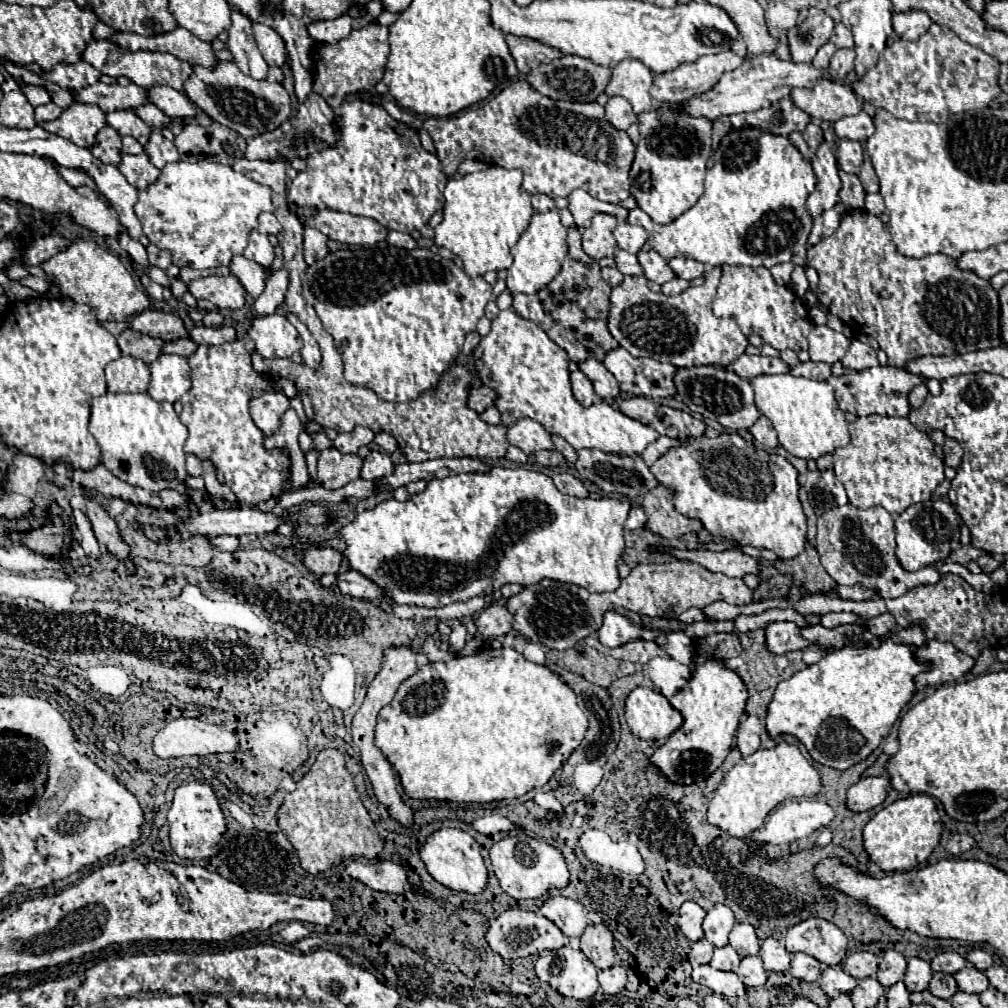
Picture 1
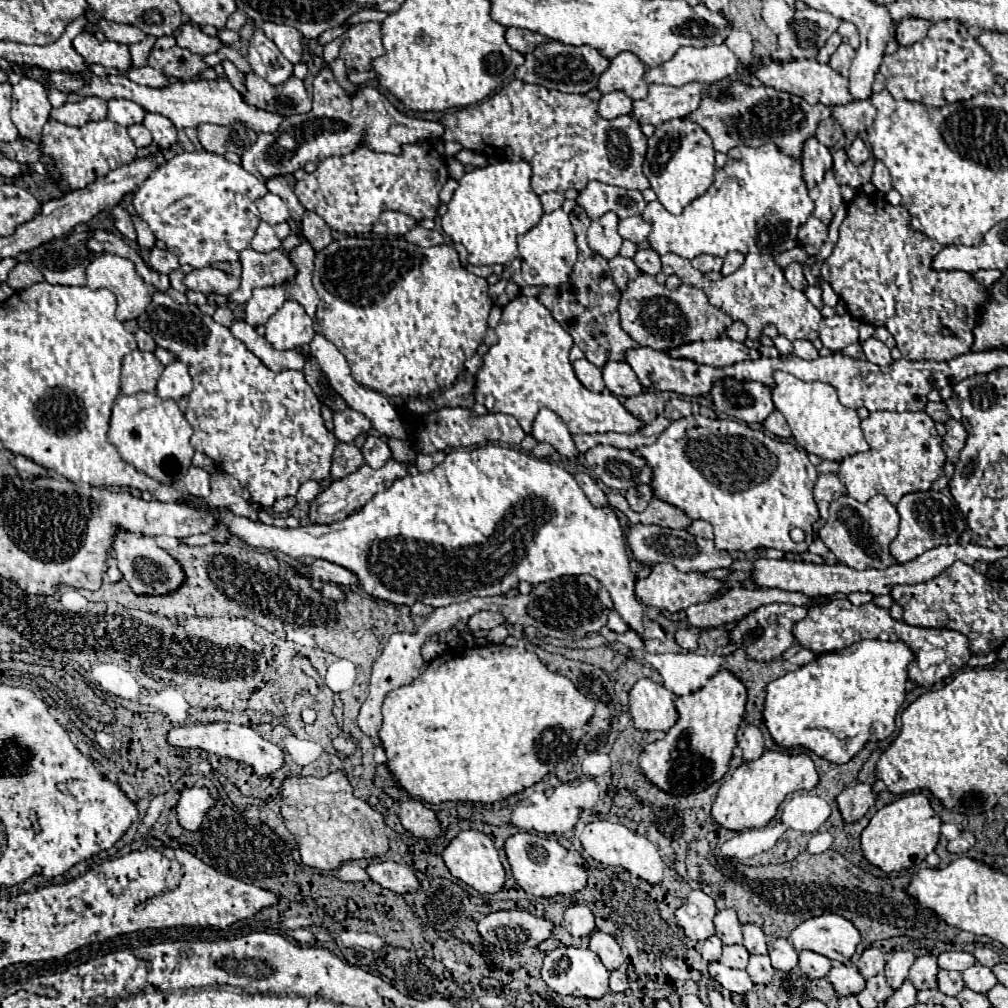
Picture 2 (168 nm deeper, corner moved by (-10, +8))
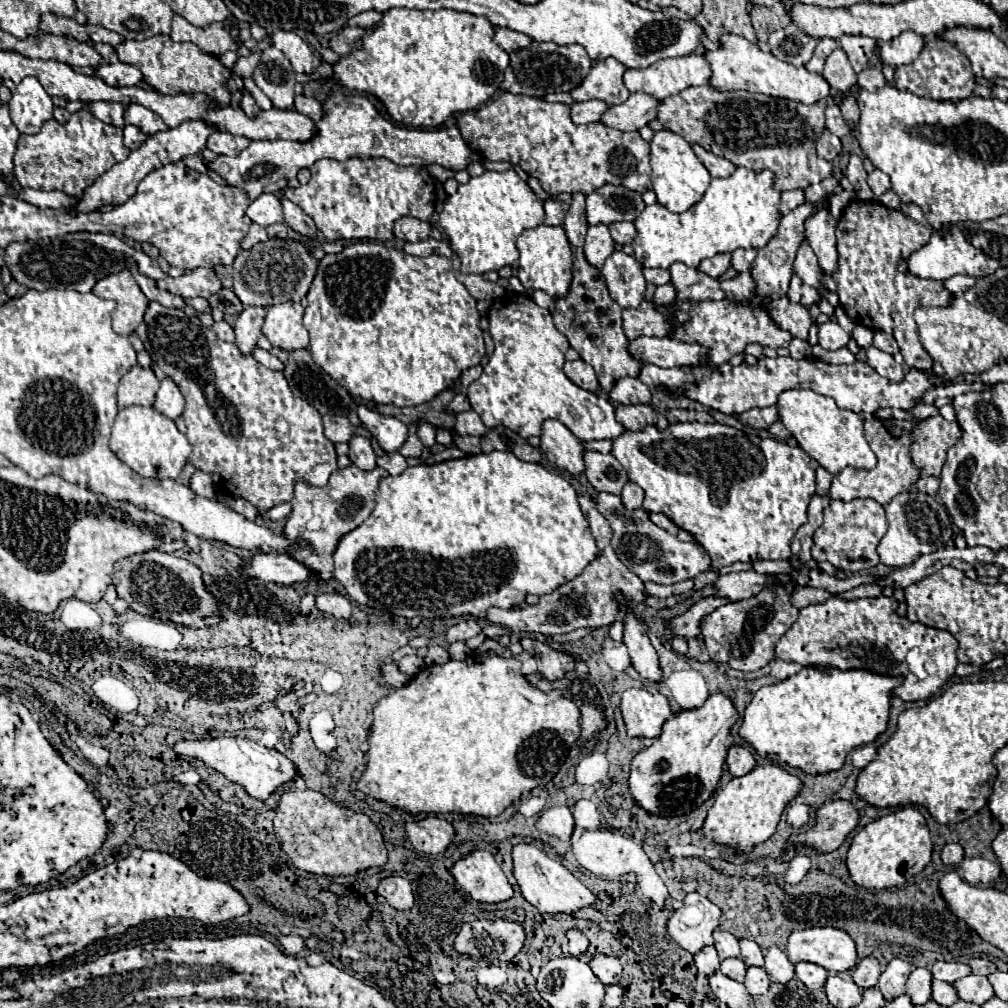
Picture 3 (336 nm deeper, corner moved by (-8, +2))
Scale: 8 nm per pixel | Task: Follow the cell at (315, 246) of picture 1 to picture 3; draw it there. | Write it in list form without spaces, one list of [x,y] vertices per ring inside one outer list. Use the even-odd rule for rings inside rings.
[[[282,198],[280,202],[282,202],[282,208],[284,208],[284,220],[286,220],[286,224],[288,224],[292,230],[300,232],[302,236],[314,238],[314,236],[316,236],[316,226],[312,224],[312,218],[310,218],[300,206],[292,204],[290,200]]]

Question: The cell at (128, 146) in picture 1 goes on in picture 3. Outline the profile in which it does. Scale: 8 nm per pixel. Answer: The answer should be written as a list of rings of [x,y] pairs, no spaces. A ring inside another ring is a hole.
[[[124,126],[124,146],[126,148],[130,148],[130,150],[136,150],[144,140],[146,140],[148,136],[140,130],[140,128],[136,128],[136,126]]]

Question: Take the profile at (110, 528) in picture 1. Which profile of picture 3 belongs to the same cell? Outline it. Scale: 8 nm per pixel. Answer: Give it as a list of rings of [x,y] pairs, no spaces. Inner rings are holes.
[[[160,550],[132,554],[114,564],[112,584],[116,586],[118,598],[126,600],[128,606],[138,614],[168,620],[186,628],[210,628],[222,622],[220,606],[216,598],[206,590],[200,568],[184,558]]]

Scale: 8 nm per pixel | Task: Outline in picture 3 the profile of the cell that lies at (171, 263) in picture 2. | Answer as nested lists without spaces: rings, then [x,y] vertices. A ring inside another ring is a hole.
[[[74,232],[58,238],[46,240],[28,240],[28,242],[12,242],[6,246],[4,262],[12,274],[12,278],[26,288],[32,290],[76,290],[90,292],[98,280],[108,274],[116,274],[124,268],[138,266],[138,272],[160,280],[160,276],[180,276],[180,268],[171,267],[166,273],[160,270],[158,262],[142,252],[140,246],[128,246],[126,242],[116,244],[114,234],[90,234],[90,232]]]

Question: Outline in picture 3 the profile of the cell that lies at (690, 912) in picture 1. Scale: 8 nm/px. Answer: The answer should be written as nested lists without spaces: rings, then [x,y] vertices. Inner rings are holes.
[[[698,892],[686,894],[684,906],[676,910],[668,920],[668,934],[680,948],[690,954],[700,952],[704,946],[714,944],[712,932],[718,926],[720,908]]]

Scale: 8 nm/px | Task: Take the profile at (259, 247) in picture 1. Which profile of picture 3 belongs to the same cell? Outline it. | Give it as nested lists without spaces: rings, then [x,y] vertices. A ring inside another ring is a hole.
[[[252,224],[250,230],[248,230],[248,234],[240,240],[240,248],[242,248],[242,250],[248,250],[248,248],[252,248],[254,244],[258,244],[260,240],[266,240],[266,238],[268,238],[266,230],[264,230],[262,226],[258,226],[258,224]]]

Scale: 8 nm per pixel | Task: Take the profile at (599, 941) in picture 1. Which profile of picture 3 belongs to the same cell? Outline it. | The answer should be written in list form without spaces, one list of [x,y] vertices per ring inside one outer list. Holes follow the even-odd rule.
[[[596,954],[590,962],[592,972],[598,976],[598,980],[602,984],[618,984],[620,982],[620,974],[622,974],[622,964],[618,962],[618,958],[610,958],[604,954]]]

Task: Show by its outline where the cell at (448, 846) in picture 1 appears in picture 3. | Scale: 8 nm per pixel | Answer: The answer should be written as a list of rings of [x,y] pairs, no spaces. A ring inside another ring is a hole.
[[[476,850],[458,860],[452,868],[452,876],[476,902],[498,904],[514,896],[508,878],[486,850]]]

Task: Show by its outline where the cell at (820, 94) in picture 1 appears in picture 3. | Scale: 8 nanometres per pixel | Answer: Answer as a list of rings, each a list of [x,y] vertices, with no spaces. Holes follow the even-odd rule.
[[[736,34],[720,36],[718,48],[706,50],[704,58],[712,70],[708,86],[718,92],[746,90],[746,92],[760,92],[776,98],[788,98],[802,104],[814,104],[820,100],[828,100],[830,96],[830,86],[820,74],[812,74],[806,68],[796,68],[788,62],[782,62],[774,58],[770,52],[762,52],[756,44]]]

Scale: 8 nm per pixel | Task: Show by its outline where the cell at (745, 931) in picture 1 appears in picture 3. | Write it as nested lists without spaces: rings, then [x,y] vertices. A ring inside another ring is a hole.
[[[740,940],[740,950],[742,950],[742,960],[746,962],[746,966],[764,966],[764,956],[756,942]]]

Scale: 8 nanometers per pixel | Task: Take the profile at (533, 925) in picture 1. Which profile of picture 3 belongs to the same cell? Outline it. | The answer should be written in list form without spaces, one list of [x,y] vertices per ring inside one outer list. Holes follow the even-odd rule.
[[[508,920],[466,922],[454,938],[454,950],[474,960],[512,960],[524,946],[524,930]]]

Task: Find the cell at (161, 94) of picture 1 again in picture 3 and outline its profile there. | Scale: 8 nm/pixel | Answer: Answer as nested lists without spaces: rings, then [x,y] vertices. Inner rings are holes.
[[[124,62],[100,64],[94,70],[94,78],[106,82],[108,86],[136,86],[142,80],[140,70],[130,64],[124,64]]]

